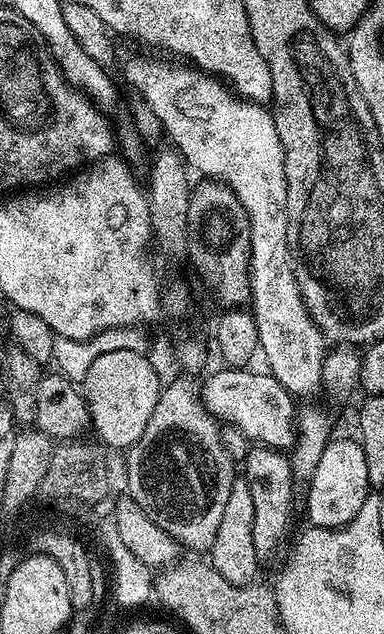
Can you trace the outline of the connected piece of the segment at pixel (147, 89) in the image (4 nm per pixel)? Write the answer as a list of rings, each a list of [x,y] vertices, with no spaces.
[[[133,56],[125,64],[125,80],[134,88],[136,95],[140,99],[147,102],[147,106],[155,114],[155,118],[161,123],[164,135],[170,136],[172,147],[180,152],[184,158],[186,165],[194,173],[202,172],[202,177],[208,178],[213,182],[220,182],[228,186],[235,194],[235,198],[239,200],[243,206],[243,210],[249,216],[249,295],[251,297],[251,311],[255,318],[255,326],[259,330],[259,349],[260,355],[265,355],[267,371],[270,376],[276,378],[287,391],[295,398],[301,396],[313,396],[317,391],[322,391],[321,371],[323,370],[323,362],[325,361],[325,353],[327,351],[327,341],[325,336],[319,329],[317,323],[311,318],[311,314],[305,308],[305,303],[301,297],[301,291],[297,285],[297,279],[293,273],[293,263],[289,261],[289,247],[287,246],[287,178],[285,177],[285,155],[283,148],[279,142],[279,134],[275,131],[275,122],[273,121],[273,113],[268,107],[260,104],[254,104],[247,100],[242,100],[240,96],[234,94],[222,81],[216,76],[209,75],[208,72],[202,72],[201,69],[192,67],[184,62],[166,62],[164,59],[152,60],[149,56]]]

